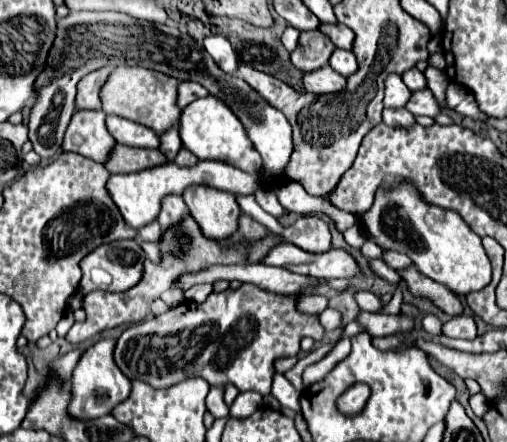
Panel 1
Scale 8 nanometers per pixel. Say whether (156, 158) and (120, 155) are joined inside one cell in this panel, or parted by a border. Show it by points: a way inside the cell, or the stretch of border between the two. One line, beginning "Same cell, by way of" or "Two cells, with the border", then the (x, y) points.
Same cell, by way of (152, 162)

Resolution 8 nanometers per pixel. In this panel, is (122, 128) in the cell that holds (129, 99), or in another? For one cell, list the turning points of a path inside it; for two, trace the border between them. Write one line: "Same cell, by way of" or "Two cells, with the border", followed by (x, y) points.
Two cells, with the border (107, 116), (117, 115), (151, 129)

